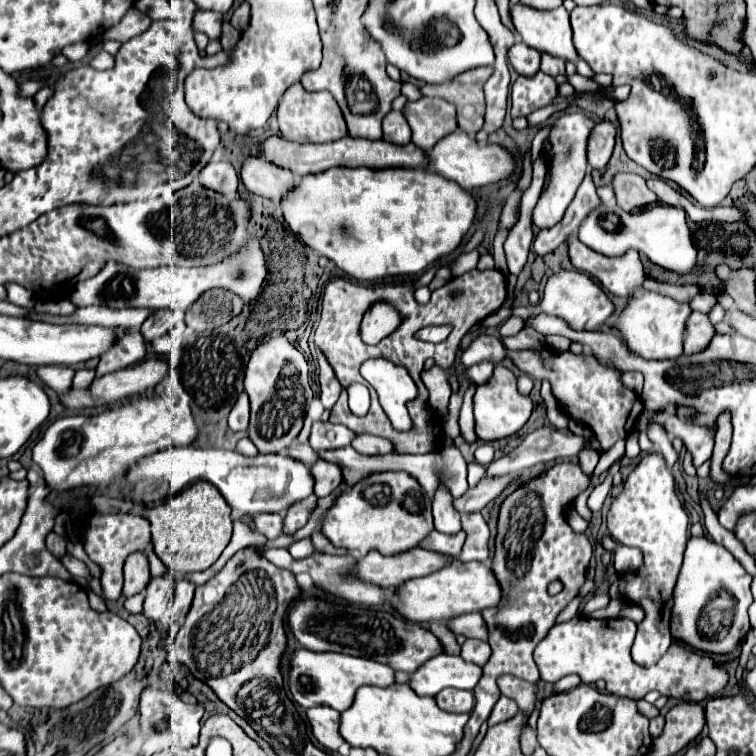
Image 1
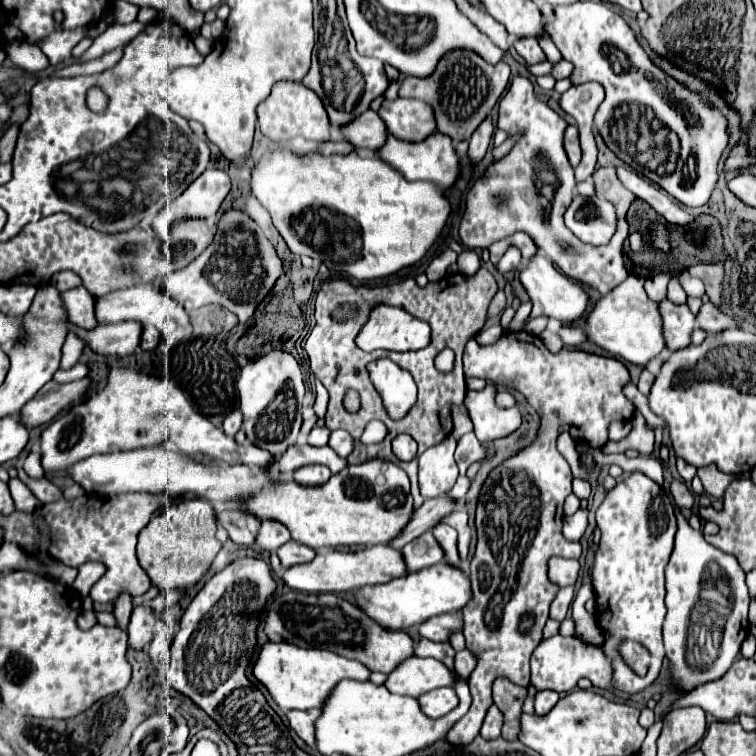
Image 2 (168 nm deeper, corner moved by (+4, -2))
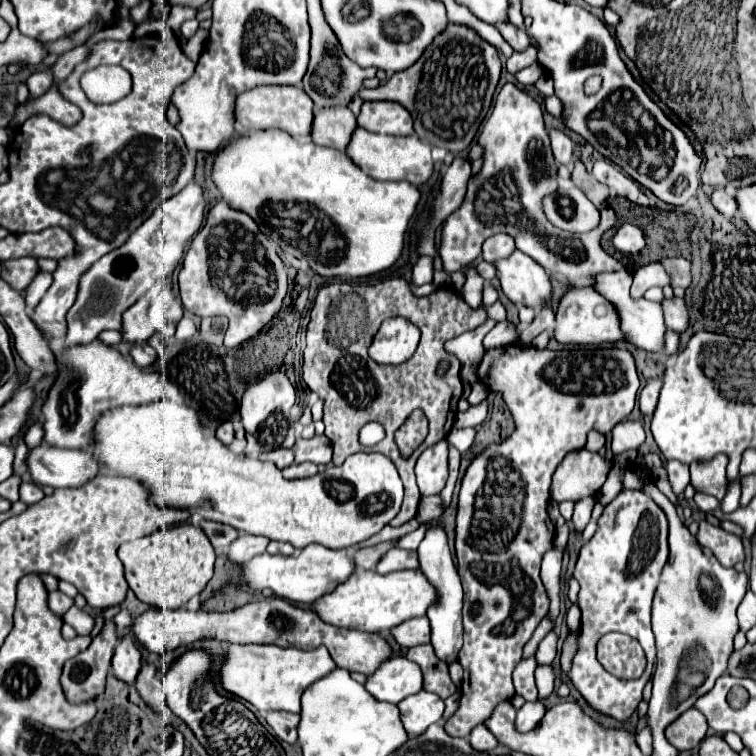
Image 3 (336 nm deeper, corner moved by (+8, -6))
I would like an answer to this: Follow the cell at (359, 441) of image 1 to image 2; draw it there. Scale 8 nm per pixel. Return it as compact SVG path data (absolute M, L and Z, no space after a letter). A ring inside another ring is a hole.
M335 430L331 432L327 446L333 448L341 458L347 458L347 454L351 454L353 450L353 438L345 430Z

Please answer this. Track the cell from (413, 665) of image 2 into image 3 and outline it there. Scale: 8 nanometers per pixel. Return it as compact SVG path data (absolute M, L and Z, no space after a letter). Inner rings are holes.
M395 656L367 678L365 688L377 700L399 704L403 698L423 690L423 674L415 662L405 656Z

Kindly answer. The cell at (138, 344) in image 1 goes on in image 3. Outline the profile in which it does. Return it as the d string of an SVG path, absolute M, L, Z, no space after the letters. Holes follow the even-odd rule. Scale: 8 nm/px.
M139 300L129 310L123 312L121 336L123 336L125 342L131 342L131 344L139 342L139 344L143 344L145 340L149 340L153 336L155 330L149 324L147 308L149 308L149 304L145 300Z

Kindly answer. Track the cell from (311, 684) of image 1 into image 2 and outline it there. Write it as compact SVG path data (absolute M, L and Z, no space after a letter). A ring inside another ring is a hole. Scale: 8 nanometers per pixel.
M265 642L253 664L253 676L259 684L265 686L265 690L271 694L271 698L283 712L319 708L323 704L323 698L327 698L327 694L331 692L331 686L335 686L339 680L369 680L369 674L371 672L367 670L367 666L357 660L343 658L329 650L299 648L287 642Z

